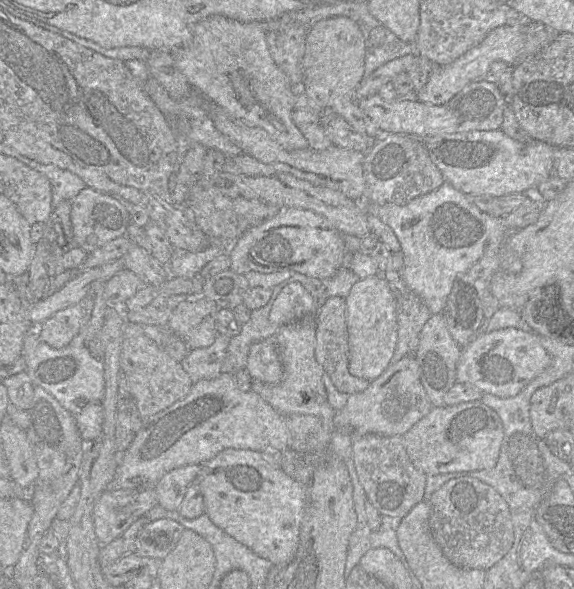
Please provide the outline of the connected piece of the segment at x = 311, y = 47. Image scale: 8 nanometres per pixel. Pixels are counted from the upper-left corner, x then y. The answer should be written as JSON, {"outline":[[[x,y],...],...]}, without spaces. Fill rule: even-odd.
{"outline":[[[337,16],[329,19],[322,20],[320,22],[315,23],[313,26],[311,26],[310,31],[306,38],[306,49],[305,54],[302,61],[303,66],[303,92],[311,99],[313,99],[319,106],[325,108],[327,112],[334,112],[335,114],[343,117],[355,130],[358,132],[365,134],[372,138],[379,138],[382,134],[391,134],[391,133],[385,133],[382,132],[379,127],[372,122],[361,109],[359,108],[359,103],[356,100],[355,92],[357,87],[360,85],[362,80],[364,79],[364,71],[365,71],[365,40],[363,33],[359,27],[359,25],[353,21],[352,19],[345,17],[345,16]]]}

